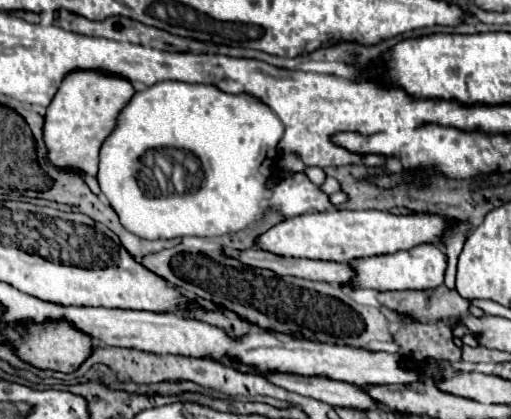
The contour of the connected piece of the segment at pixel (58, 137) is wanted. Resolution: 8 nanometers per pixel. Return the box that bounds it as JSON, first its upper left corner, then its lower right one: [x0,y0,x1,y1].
[43,71,133,175]

